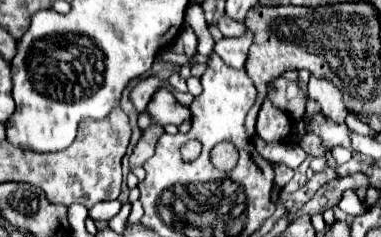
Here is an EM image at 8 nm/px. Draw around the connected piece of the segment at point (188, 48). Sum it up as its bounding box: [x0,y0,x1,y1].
[181,24,197,56]

